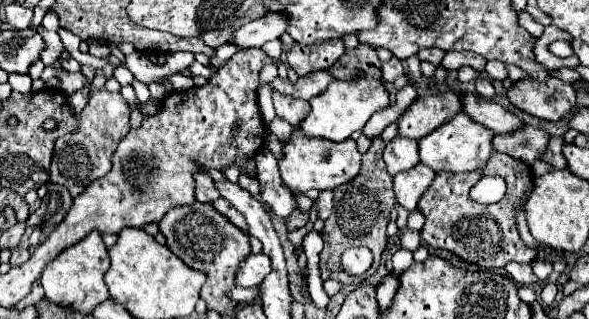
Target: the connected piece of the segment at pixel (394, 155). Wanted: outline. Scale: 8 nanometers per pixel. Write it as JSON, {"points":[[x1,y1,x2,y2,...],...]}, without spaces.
{"points":[[393,138,385,150,383,150,383,160,387,164,387,172,395,176,397,172,409,170,415,164,419,164,419,146,417,140,409,138]]}

